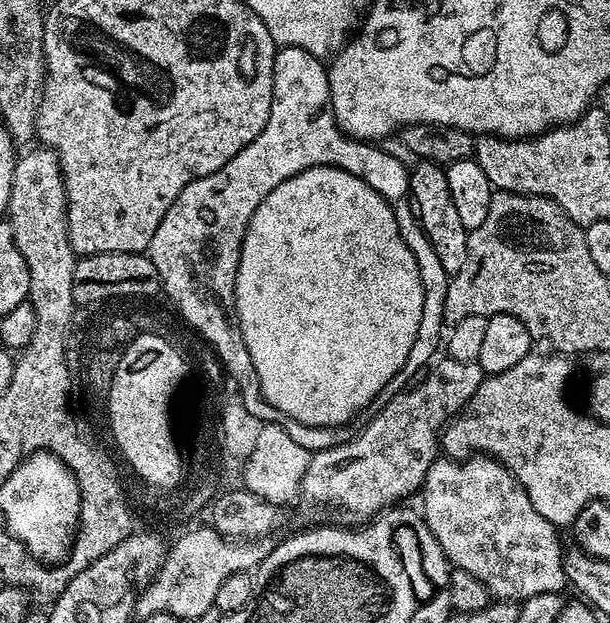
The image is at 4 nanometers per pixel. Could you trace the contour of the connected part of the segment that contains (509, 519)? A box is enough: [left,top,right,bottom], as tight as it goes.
[419,456,567,603]

